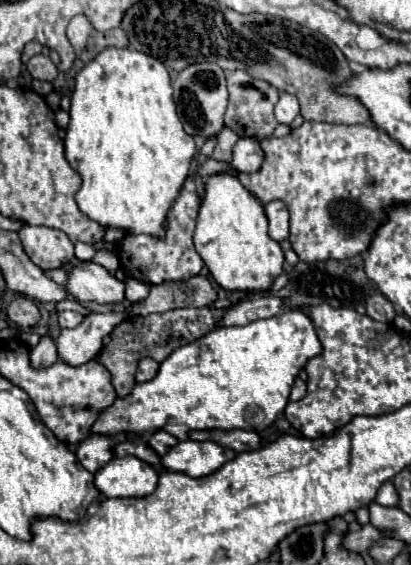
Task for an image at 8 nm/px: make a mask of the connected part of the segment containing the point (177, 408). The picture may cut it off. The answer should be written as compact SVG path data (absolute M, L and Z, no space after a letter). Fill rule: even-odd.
M284 310L280 316L266 320L254 320L246 326L216 328L206 336L176 348L160 364L158 374L148 382L138 382L130 394L116 396L116 400L102 410L92 426L92 434L114 436L120 432L128 434L150 434L166 430L178 440L186 440L192 430L264 430L284 410L290 396L290 386L306 360L322 350L316 330L310 318L300 310Z

